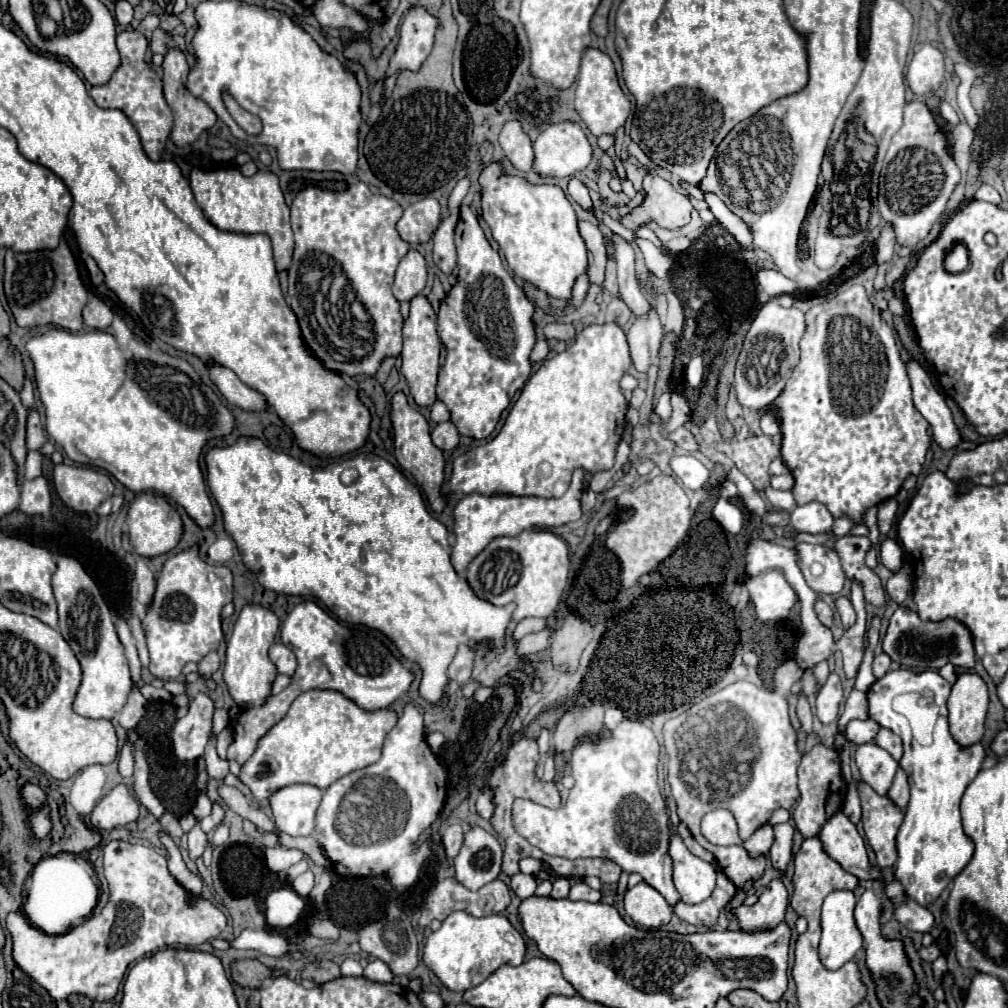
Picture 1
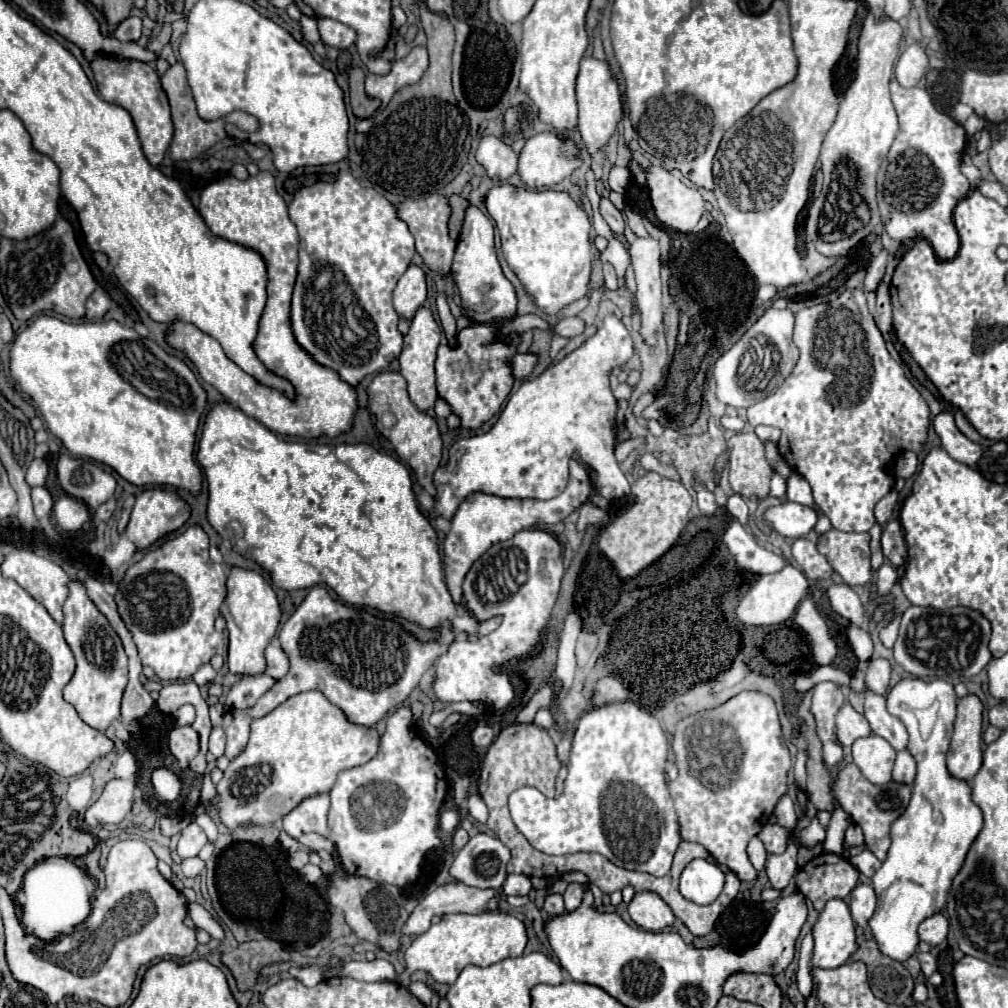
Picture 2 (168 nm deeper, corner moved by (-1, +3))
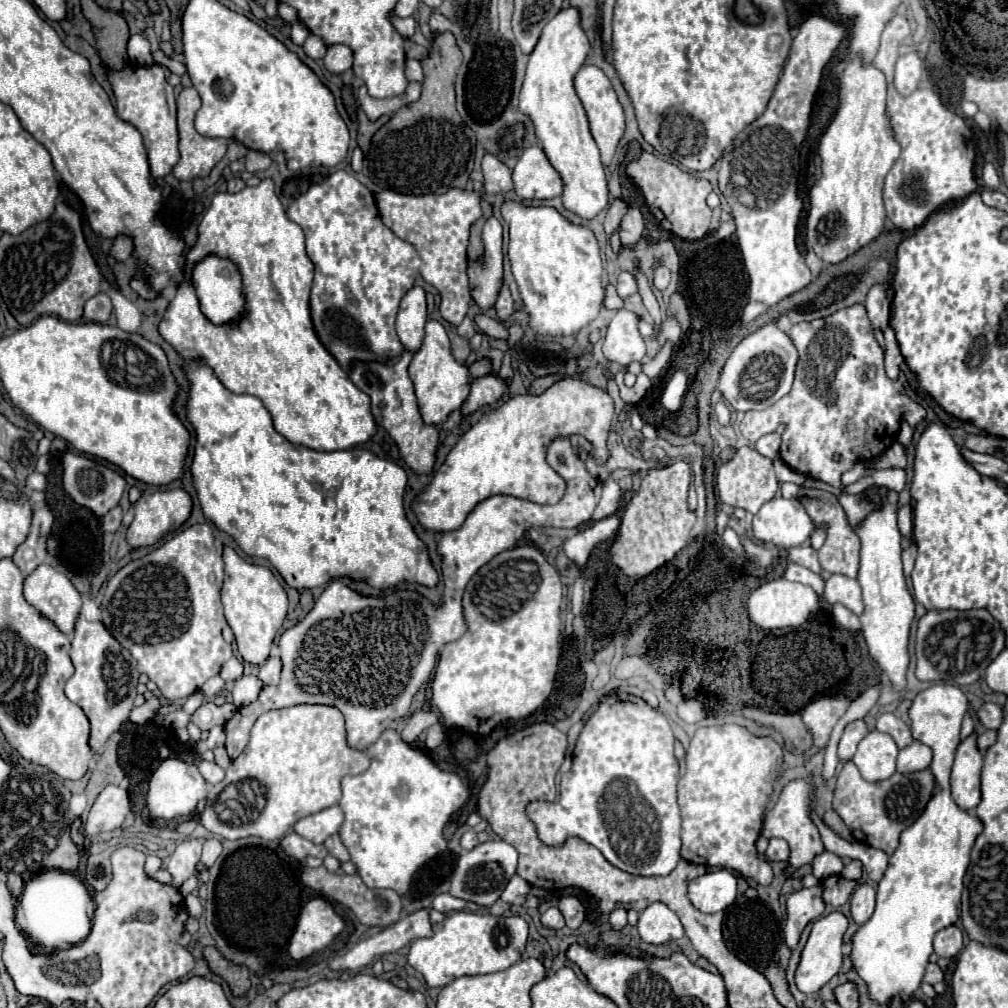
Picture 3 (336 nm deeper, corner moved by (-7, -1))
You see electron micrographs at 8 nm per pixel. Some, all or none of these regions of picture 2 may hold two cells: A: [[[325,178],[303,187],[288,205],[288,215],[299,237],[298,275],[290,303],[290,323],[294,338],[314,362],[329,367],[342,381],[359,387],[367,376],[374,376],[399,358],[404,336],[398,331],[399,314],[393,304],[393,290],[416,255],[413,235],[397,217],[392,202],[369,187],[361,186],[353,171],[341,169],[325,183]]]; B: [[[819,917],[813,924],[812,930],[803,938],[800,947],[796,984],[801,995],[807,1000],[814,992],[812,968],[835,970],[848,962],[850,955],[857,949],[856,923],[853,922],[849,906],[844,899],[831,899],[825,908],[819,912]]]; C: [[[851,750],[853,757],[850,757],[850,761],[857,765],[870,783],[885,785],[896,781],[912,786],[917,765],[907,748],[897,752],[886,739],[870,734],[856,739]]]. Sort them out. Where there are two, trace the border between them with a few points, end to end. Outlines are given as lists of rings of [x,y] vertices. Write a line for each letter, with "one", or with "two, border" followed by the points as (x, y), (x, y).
A: one
B: two, border (811, 932), (812, 951), (809, 962), (812, 967)
C: two, border (897, 752), (891, 767), (892, 780)

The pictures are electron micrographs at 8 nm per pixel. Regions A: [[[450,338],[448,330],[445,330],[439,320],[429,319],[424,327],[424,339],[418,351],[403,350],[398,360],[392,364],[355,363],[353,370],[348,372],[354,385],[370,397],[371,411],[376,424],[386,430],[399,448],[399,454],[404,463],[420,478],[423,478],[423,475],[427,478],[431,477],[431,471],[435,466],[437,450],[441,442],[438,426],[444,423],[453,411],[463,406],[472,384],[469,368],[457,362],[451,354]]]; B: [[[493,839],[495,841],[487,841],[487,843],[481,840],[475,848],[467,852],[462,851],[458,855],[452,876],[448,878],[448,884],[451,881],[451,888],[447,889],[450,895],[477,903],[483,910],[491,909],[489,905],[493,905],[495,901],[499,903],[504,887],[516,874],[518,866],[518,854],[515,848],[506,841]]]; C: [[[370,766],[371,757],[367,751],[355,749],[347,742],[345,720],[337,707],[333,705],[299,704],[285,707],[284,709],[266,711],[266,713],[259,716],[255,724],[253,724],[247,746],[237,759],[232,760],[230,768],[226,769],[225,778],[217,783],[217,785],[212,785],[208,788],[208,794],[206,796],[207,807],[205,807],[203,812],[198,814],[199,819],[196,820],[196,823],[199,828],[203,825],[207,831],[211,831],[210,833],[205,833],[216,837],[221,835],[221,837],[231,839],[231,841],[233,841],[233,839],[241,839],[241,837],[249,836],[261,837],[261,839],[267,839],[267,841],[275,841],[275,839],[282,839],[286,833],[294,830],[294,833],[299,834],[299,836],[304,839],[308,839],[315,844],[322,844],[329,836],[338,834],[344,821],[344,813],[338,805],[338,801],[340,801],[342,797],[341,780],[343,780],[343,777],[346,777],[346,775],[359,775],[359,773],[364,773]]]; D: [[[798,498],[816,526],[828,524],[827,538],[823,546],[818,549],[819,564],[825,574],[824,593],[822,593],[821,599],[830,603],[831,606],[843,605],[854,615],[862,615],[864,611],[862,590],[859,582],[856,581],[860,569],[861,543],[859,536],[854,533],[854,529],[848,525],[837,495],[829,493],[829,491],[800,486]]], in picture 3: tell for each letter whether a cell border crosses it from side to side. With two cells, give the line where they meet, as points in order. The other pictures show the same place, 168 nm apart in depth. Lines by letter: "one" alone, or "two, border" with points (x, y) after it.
A: two, border (414, 352), (407, 373), (413, 386), (417, 408), (425, 422), (437, 426)
B: one
C: two, border (337, 804), (332, 804), (317, 812), (303, 816), (292, 829)
D: two, border (825, 577), (831, 573), (838, 573), (855, 579)

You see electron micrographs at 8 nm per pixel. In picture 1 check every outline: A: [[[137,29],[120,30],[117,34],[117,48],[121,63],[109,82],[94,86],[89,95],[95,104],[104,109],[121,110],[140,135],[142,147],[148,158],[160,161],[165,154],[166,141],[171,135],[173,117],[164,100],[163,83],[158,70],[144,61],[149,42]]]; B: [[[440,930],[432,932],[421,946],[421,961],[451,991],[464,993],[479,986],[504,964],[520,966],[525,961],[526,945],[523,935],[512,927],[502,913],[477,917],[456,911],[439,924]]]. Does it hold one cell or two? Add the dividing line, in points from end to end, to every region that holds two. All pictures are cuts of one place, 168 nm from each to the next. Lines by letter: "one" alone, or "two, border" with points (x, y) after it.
A: one
B: one

